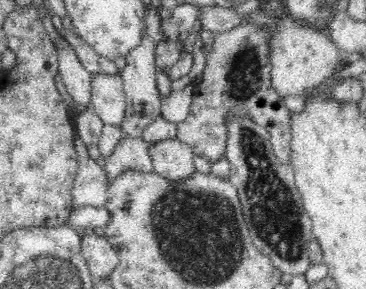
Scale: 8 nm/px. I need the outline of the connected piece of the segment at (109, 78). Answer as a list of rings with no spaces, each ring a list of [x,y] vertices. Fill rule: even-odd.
[[[92,73],[91,104],[100,124],[121,125],[124,121],[127,100],[120,74]]]

